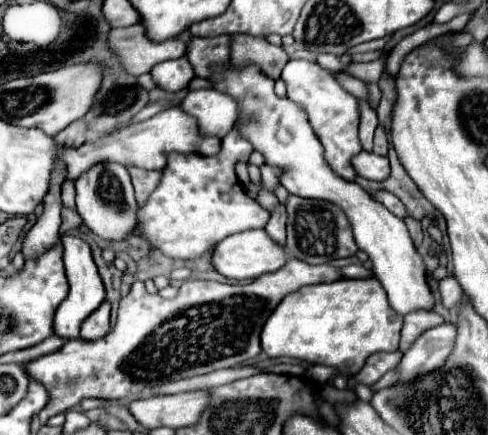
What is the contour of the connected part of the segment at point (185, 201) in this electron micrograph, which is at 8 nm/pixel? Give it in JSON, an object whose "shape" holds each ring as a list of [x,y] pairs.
{"shape":[[[177,152],[169,154],[157,190],[153,190],[153,194],[147,198],[145,206],[137,208],[135,230],[141,234],[141,238],[149,242],[151,248],[163,252],[173,260],[197,260],[205,252],[213,250],[229,234],[251,228],[265,228],[269,212],[245,194],[243,184],[231,174],[231,168],[235,168],[235,164],[221,164],[219,158],[199,154],[177,154]]]}

